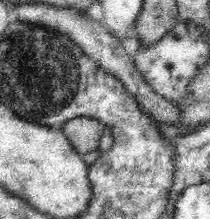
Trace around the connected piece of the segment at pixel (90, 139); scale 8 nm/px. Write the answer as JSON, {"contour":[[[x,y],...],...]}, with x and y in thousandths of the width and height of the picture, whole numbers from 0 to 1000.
{"contour":[[[414,530],[348,539],[286,580],[324,648],[381,708],[410,708],[471,676],[495,584],[495,562],[476,543]]]}

